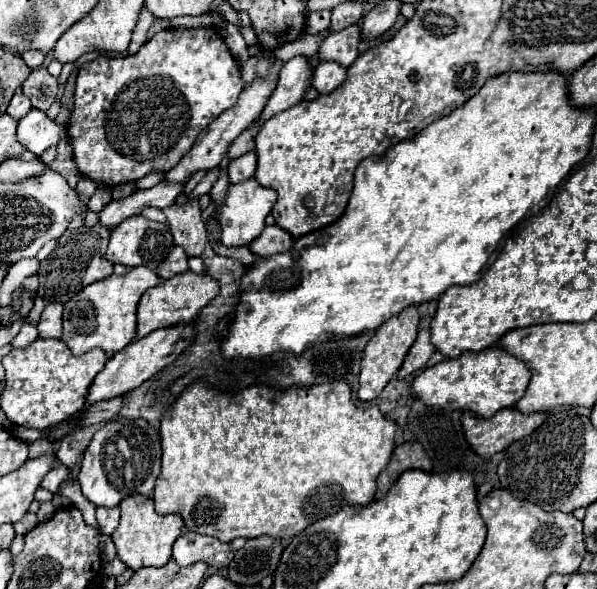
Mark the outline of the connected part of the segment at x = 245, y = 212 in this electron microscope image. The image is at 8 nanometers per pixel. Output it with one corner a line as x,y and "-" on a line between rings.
255,178
237,182
237,184
229,184
225,200
223,200
223,204
219,204
219,212
217,212
217,220
221,226
221,242
227,248
249,246
253,242
253,238
257,238
261,234
261,230
265,228
265,218
271,212
275,200
277,200
275,190
261,186
259,182
255,182

